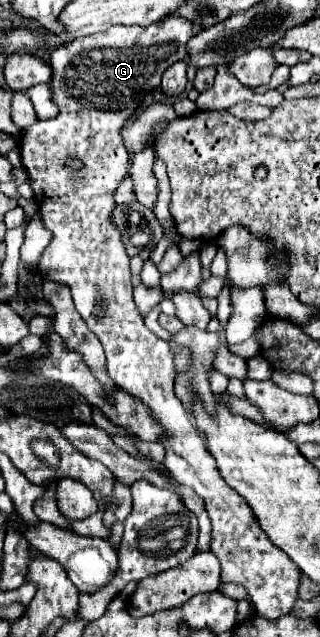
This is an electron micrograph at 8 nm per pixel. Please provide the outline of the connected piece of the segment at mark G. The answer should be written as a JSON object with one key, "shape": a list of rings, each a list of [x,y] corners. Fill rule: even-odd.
{"shape":[[[171,16],[165,22],[155,22],[145,28],[115,26],[115,28],[109,28],[107,32],[77,38],[73,42],[67,42],[55,48],[49,54],[49,64],[53,68],[53,78],[49,86],[53,92],[53,102],[59,106],[59,114],[51,120],[37,120],[33,126],[23,128],[19,150],[21,150],[23,168],[27,170],[29,180],[31,180],[35,202],[39,204],[39,210],[41,210],[41,222],[53,234],[47,250],[43,250],[39,258],[39,264],[37,264],[39,274],[43,276],[43,280],[53,280],[63,286],[69,286],[77,312],[83,316],[89,330],[101,340],[105,348],[107,370],[113,382],[125,392],[129,392],[131,396],[135,396],[139,402],[143,402],[149,408],[153,420],[165,428],[161,444],[165,446],[167,454],[165,454],[163,464],[171,472],[171,476],[179,480],[179,484],[187,484],[189,488],[193,488],[205,502],[205,508],[213,524],[211,552],[219,558],[221,582],[245,586],[255,612],[263,618],[275,620],[279,616],[289,614],[293,608],[293,602],[297,600],[299,568],[295,566],[291,558],[287,558],[285,552],[281,552],[279,548],[275,548],[275,544],[271,544],[271,540],[267,540],[267,534],[257,524],[245,500],[225,484],[219,470],[215,468],[215,460],[209,456],[205,448],[205,440],[201,438],[201,432],[195,428],[193,418],[183,408],[181,400],[175,396],[173,392],[173,378],[175,378],[173,354],[169,350],[169,344],[157,338],[145,326],[133,302],[129,256],[121,242],[119,230],[111,224],[111,212],[115,210],[113,194],[119,182],[127,176],[127,168],[129,168],[129,152],[121,138],[123,126],[139,108],[141,98],[161,84],[163,72],[171,64],[185,58],[187,40],[199,30],[201,28],[195,26],[193,22],[187,22],[185,18],[179,18],[179,16]],[[71,158],[81,160],[83,168],[81,170],[67,168],[67,160]]]}

